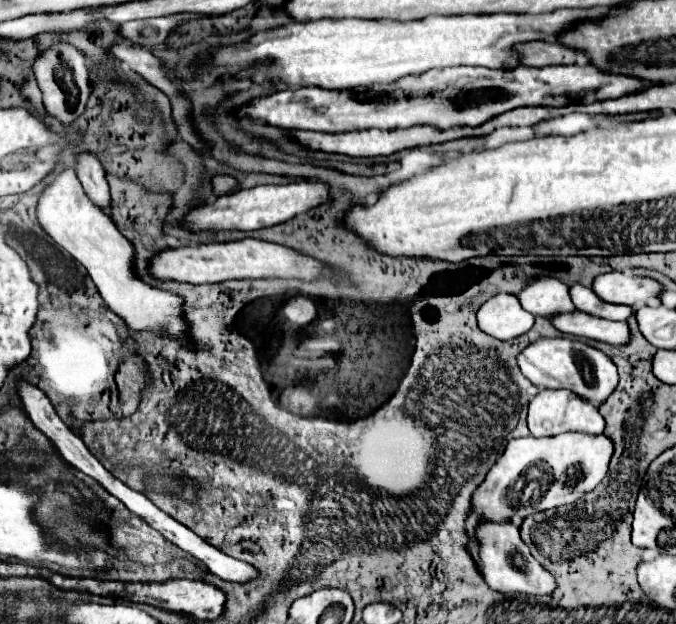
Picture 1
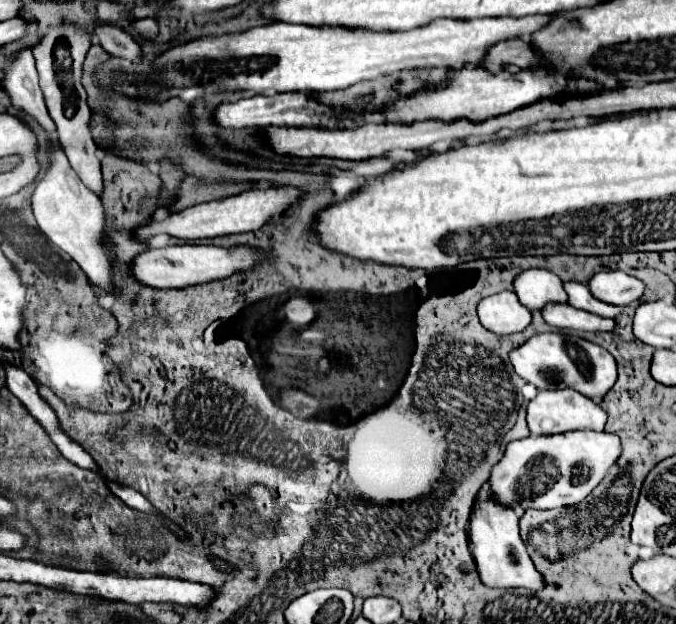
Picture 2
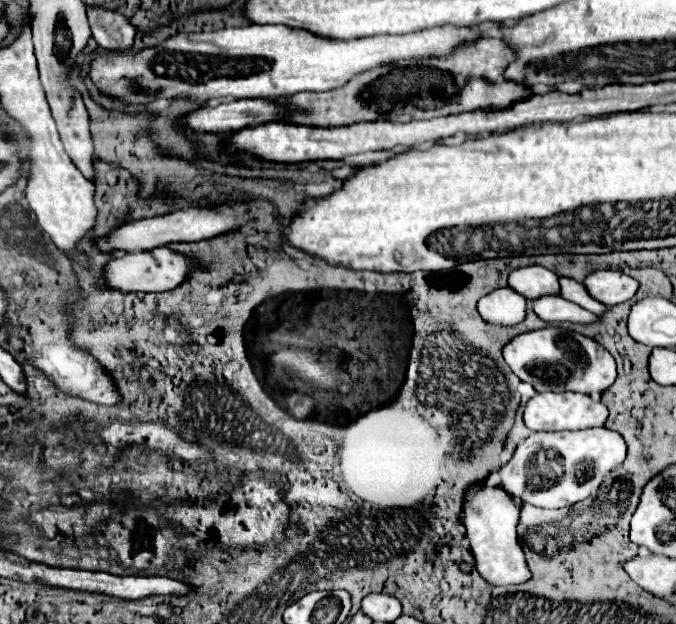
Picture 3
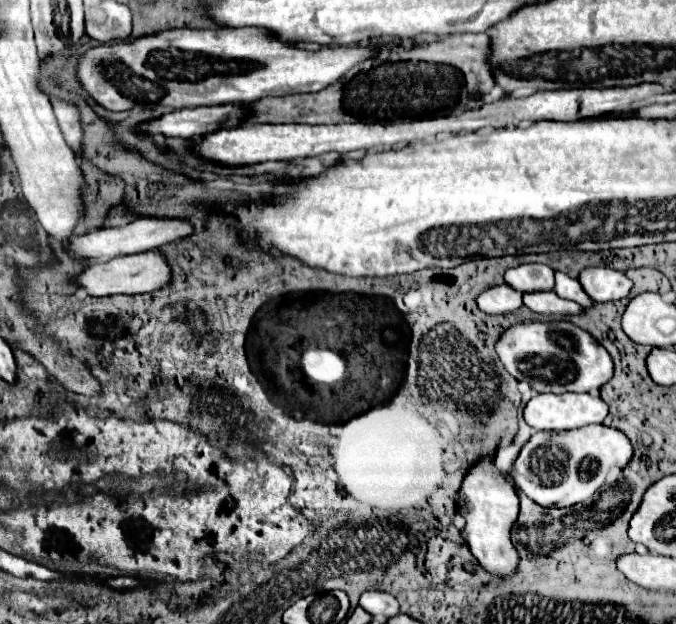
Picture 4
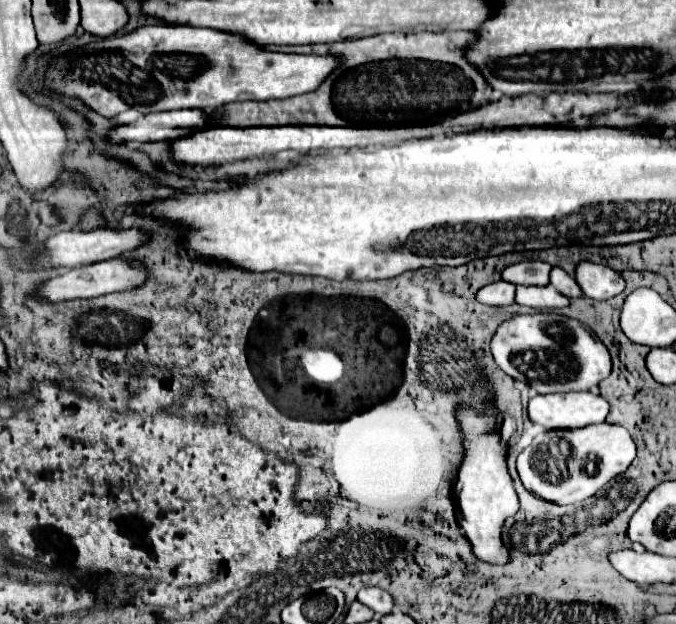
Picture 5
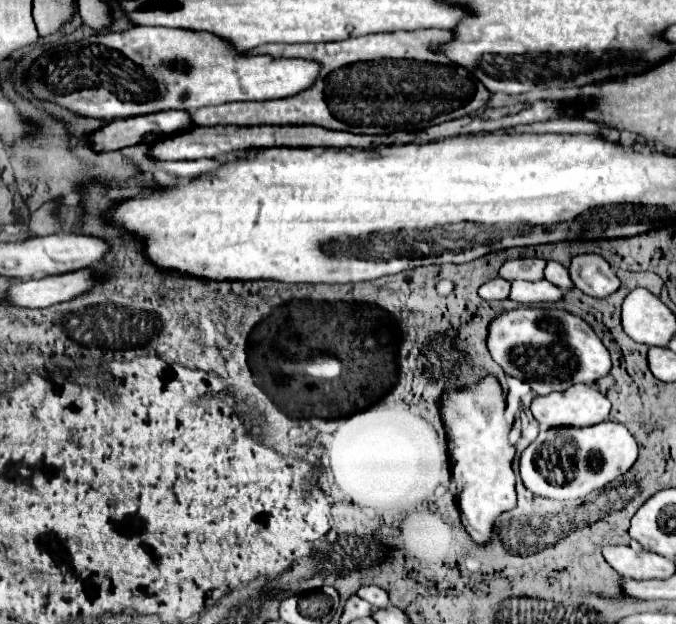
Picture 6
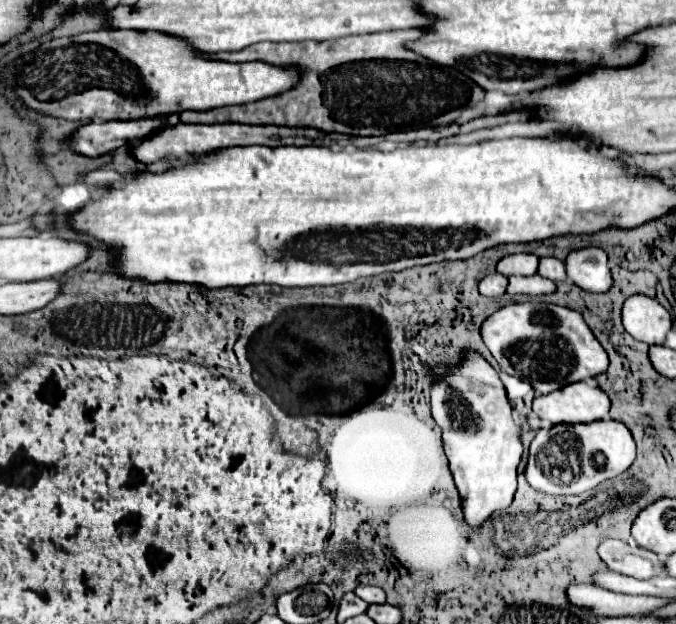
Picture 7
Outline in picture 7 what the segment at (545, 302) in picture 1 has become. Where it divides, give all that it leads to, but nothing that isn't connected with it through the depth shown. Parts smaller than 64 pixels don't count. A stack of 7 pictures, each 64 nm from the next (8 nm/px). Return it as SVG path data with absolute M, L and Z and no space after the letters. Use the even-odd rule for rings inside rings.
M510 254L496 264L496 270L504 276L510 276L510 274L530 276L530 274L536 274L536 268L538 268L538 258L534 254Z

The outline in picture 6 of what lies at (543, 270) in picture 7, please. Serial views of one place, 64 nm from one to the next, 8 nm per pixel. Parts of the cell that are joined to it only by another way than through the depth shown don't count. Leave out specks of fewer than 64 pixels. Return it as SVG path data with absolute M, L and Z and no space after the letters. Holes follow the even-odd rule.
M554 260L546 262L544 278L546 278L548 282L556 284L556 286L558 286L558 288L562 288L562 290L574 288L574 284L572 284L572 280L570 280L570 276L568 276L568 270L566 270L560 262L554 262Z

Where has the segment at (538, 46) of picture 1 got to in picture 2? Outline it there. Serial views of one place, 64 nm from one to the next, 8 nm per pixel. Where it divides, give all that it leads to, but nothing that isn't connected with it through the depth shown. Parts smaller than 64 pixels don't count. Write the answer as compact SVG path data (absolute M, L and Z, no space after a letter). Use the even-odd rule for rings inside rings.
M506 38L500 40L496 44L492 44L484 56L484 60L480 62L480 68L498 74L502 72L506 66L516 64L520 68L532 66L536 64L536 52L534 48L528 44L528 40L520 40L520 38Z

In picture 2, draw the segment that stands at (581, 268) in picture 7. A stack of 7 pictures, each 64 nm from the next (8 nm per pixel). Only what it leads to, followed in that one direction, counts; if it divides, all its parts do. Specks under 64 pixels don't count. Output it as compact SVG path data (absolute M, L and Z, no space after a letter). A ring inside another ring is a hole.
M620 270L594 274L588 282L588 288L594 298L614 306L626 306L632 300L638 300L644 292L644 284L638 278Z

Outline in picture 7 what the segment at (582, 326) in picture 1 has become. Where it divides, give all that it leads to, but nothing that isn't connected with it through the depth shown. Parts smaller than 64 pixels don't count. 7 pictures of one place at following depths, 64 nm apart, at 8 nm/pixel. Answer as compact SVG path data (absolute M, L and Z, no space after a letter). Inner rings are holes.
M532 274L532 276L508 276L508 294L528 294L528 296L538 296L538 294L550 294L554 292L554 282Z

